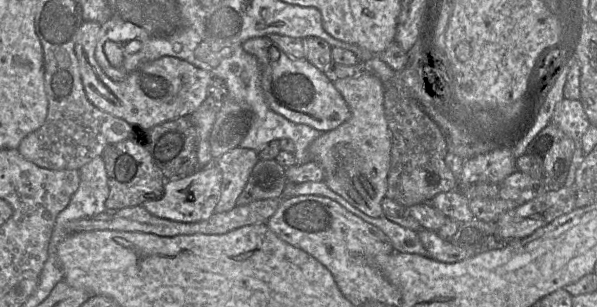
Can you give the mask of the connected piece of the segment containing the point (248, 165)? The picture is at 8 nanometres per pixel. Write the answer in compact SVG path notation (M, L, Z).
M239 146L214 160L222 171L221 195L215 213L227 212L237 206L238 197L258 160L256 151Z

